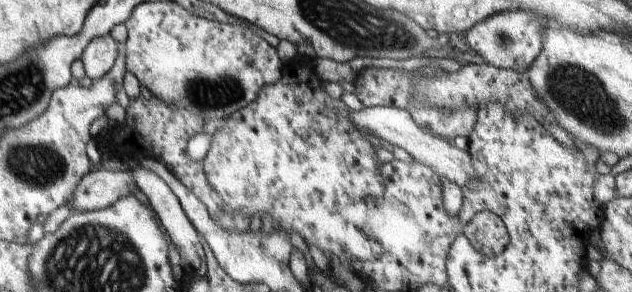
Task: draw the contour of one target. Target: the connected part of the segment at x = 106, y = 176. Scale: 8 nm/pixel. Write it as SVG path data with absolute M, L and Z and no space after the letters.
M95 167L77 186L75 196L66 202L73 212L96 211L111 206L121 197L133 195L134 188L138 188L130 170L123 172L109 172Z

